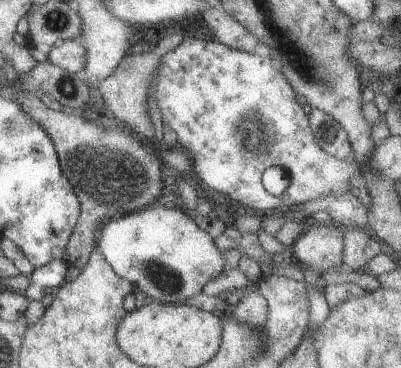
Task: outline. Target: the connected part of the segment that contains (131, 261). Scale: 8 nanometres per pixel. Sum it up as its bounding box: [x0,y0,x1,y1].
[96,203,225,304]

